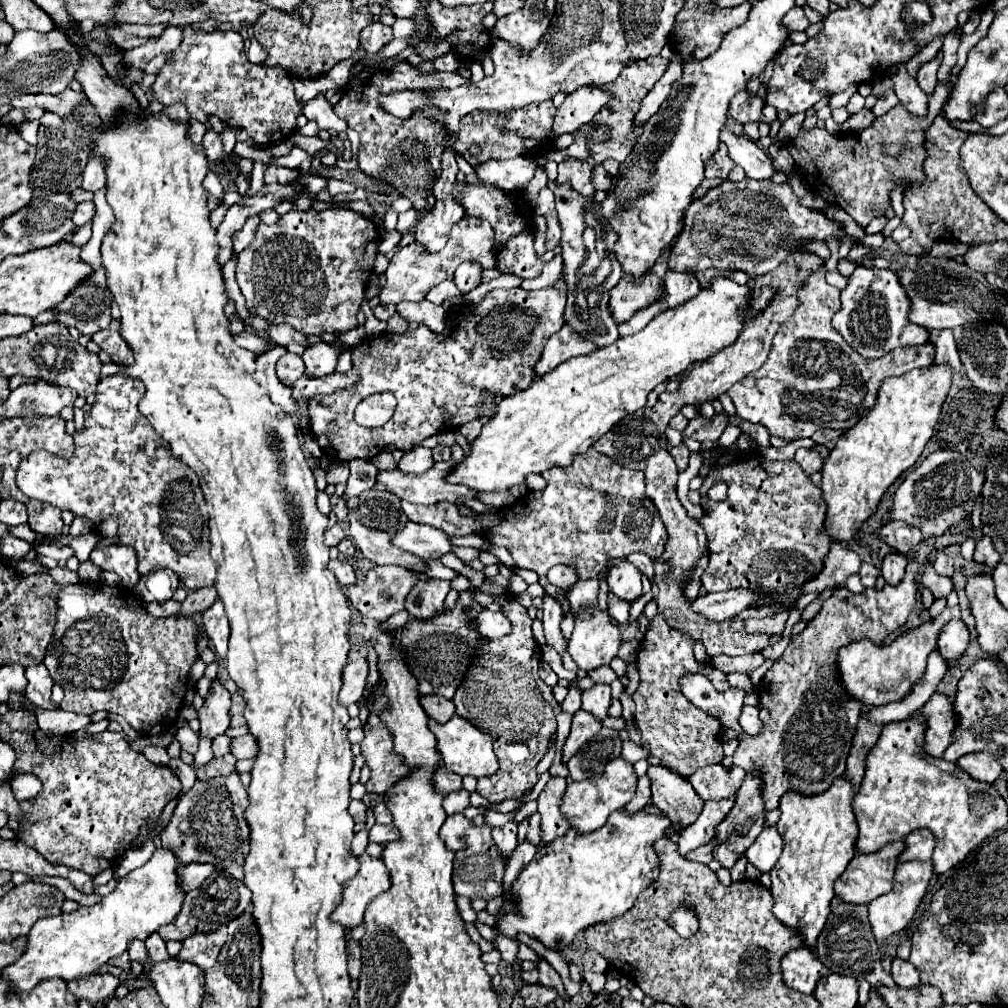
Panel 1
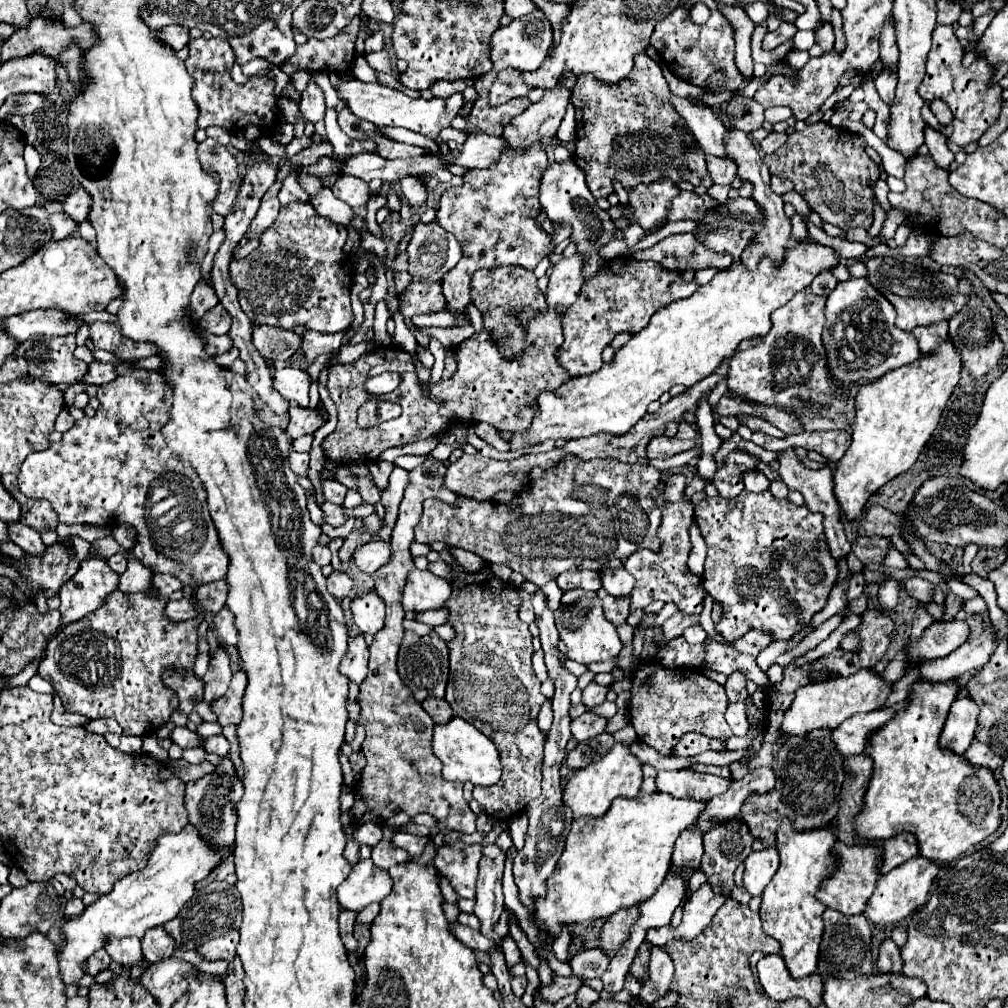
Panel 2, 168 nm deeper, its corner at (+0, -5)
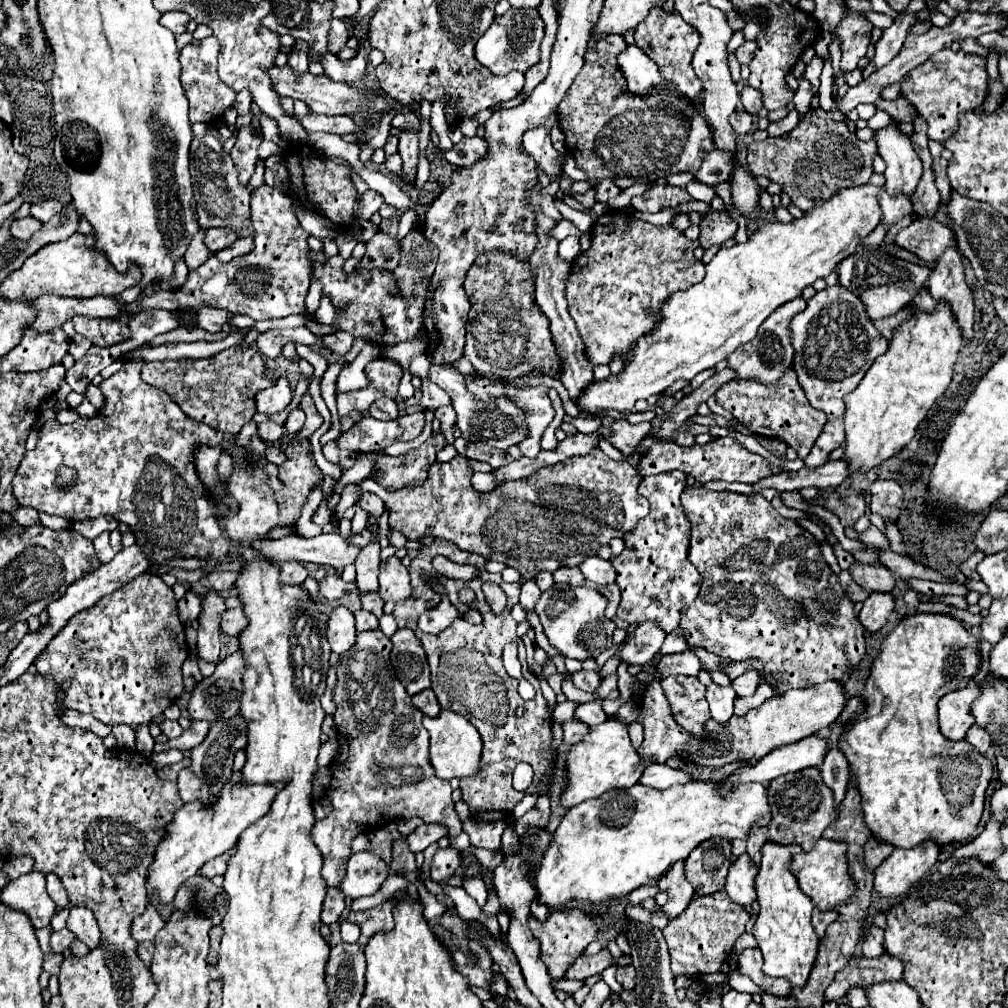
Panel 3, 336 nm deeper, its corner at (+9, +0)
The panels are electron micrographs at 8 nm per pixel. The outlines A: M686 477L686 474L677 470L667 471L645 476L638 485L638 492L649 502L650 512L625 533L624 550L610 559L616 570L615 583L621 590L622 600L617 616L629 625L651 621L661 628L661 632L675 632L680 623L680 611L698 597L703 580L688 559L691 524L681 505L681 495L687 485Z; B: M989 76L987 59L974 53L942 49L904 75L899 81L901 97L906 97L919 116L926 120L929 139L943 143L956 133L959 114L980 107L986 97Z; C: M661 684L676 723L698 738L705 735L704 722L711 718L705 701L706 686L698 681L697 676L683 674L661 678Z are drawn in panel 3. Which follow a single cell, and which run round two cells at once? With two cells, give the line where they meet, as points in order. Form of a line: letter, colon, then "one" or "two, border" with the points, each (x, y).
A: one
B: one
C: one

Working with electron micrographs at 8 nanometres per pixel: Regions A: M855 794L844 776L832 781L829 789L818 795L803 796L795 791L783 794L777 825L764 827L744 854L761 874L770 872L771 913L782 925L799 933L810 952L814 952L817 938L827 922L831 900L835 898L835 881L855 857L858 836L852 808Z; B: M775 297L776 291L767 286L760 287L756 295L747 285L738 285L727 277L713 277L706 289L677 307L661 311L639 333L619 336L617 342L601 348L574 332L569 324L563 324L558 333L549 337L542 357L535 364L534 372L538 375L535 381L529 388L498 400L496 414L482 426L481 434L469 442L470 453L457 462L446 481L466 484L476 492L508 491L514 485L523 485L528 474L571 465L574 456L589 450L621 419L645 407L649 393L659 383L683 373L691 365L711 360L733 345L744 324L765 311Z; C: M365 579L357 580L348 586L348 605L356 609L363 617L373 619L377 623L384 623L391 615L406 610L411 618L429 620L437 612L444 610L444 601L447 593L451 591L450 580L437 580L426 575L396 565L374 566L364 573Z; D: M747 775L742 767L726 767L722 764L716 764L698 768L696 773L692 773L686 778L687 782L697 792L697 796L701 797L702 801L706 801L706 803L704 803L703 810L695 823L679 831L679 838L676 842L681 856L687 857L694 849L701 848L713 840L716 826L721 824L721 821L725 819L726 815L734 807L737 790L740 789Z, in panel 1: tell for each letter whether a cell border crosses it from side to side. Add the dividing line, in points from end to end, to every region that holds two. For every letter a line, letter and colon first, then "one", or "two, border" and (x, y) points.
A: two, border (776, 826), (783, 844), (781, 854), (770, 872)
B: two, border (598, 348), (586, 354), (571, 357), (547, 373), (537, 376)
C: two, border (428, 579), (419, 580), (408, 591), (403, 601), (405, 609)
D: two, border (735, 794), (733, 793), (724, 799), (708, 800), (706, 802)

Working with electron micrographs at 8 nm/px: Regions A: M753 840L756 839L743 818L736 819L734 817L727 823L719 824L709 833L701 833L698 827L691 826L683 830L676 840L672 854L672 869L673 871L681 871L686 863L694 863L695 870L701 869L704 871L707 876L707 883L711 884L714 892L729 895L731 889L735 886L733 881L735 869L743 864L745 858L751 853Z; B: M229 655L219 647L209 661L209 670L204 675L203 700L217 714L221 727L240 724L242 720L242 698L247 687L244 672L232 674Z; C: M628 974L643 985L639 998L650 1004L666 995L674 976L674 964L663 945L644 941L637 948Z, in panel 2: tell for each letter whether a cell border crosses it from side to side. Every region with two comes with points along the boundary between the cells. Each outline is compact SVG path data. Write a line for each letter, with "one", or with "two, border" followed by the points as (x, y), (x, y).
A: two, border (704, 833), (702, 836), (703, 852), (699, 862), (700, 868)
B: two, border (232, 674), (224, 695), (219, 697), (212, 704), (212, 707)
C: two, border (654, 945), (650, 949), (649, 973), (644, 985)

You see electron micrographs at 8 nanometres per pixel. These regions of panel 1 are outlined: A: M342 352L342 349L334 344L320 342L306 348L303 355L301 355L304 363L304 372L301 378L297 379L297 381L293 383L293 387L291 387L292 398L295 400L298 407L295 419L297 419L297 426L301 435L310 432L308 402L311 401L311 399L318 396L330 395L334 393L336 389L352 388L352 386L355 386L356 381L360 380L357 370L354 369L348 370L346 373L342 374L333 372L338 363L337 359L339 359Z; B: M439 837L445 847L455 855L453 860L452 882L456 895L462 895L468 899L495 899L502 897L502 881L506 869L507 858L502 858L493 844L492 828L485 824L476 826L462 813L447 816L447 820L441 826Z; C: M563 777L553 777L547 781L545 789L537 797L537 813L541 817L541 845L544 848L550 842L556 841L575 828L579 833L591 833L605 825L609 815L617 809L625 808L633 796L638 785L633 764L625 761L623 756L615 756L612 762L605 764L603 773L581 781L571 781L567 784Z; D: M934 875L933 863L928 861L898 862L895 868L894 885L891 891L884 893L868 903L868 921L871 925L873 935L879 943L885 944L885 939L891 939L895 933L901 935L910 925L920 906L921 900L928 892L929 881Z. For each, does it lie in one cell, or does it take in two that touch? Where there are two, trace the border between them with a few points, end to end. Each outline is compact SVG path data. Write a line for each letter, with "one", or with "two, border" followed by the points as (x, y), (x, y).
A: two, border (333, 373), (330, 372), (323, 376), (302, 376)
B: one
C: two, border (568, 784), (564, 789), (559, 810), (572, 827)
D: one

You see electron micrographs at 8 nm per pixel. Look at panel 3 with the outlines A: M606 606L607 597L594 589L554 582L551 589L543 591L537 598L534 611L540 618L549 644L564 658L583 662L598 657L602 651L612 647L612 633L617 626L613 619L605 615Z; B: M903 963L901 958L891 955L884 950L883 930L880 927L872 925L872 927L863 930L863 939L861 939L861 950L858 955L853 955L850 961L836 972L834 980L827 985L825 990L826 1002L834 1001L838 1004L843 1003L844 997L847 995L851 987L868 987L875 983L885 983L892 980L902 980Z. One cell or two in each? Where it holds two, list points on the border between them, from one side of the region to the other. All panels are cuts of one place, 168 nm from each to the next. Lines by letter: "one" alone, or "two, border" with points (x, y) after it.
A: one
B: two, border (885, 951), (878, 957), (869, 957), (860, 953)

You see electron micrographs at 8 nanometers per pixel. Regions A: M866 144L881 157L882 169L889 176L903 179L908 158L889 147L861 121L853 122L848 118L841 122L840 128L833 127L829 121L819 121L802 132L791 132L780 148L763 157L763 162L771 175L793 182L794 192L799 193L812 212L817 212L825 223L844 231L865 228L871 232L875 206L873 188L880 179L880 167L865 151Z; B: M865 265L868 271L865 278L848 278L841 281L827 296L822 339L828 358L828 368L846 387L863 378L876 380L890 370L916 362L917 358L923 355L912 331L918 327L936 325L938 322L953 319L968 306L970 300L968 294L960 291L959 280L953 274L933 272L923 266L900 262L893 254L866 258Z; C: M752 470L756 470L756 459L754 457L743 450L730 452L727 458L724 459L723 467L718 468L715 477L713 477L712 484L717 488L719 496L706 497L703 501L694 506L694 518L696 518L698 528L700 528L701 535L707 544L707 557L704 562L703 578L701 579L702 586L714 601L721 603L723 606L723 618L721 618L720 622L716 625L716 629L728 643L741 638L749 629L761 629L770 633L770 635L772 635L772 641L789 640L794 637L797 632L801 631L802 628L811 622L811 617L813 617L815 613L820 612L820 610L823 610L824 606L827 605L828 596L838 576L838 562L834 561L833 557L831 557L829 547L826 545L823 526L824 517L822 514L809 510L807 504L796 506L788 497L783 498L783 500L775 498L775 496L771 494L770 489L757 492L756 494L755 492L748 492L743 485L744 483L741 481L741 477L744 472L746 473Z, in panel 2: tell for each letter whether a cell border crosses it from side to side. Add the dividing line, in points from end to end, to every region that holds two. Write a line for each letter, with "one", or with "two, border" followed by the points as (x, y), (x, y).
A: two, border (841, 127), (858, 133), (866, 143)
B: two, border (866, 276), (892, 304), (896, 311), (895, 324), (900, 329), (911, 331)
C: two, border (744, 488), (741, 493), (734, 497), (719, 496)

